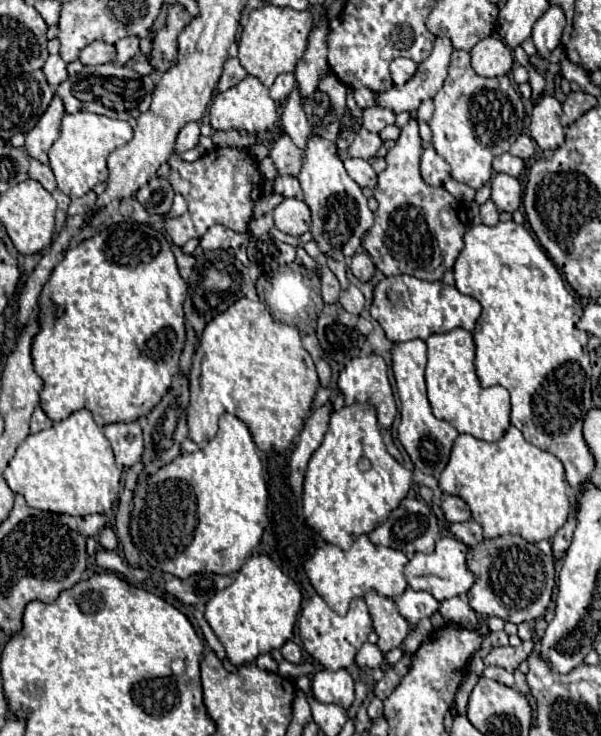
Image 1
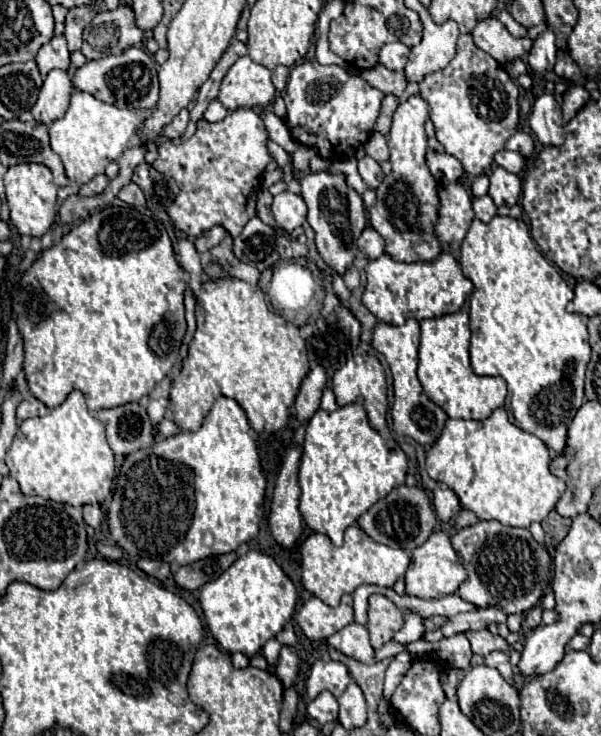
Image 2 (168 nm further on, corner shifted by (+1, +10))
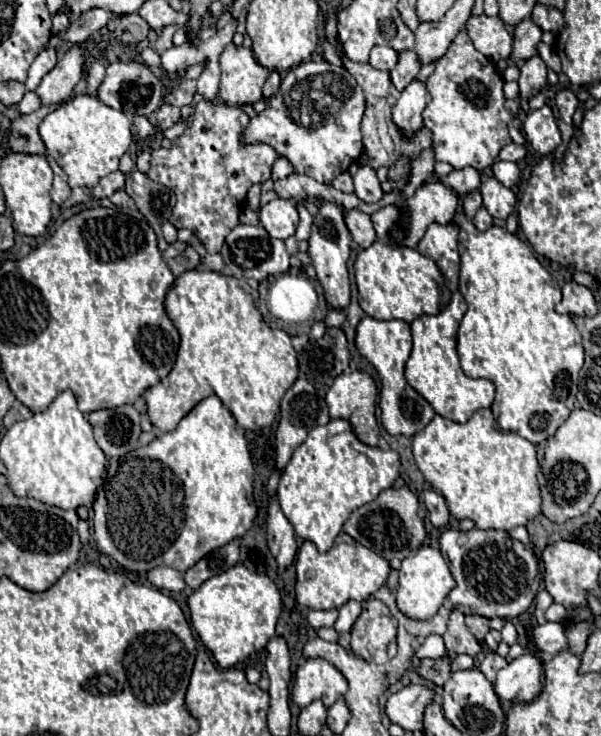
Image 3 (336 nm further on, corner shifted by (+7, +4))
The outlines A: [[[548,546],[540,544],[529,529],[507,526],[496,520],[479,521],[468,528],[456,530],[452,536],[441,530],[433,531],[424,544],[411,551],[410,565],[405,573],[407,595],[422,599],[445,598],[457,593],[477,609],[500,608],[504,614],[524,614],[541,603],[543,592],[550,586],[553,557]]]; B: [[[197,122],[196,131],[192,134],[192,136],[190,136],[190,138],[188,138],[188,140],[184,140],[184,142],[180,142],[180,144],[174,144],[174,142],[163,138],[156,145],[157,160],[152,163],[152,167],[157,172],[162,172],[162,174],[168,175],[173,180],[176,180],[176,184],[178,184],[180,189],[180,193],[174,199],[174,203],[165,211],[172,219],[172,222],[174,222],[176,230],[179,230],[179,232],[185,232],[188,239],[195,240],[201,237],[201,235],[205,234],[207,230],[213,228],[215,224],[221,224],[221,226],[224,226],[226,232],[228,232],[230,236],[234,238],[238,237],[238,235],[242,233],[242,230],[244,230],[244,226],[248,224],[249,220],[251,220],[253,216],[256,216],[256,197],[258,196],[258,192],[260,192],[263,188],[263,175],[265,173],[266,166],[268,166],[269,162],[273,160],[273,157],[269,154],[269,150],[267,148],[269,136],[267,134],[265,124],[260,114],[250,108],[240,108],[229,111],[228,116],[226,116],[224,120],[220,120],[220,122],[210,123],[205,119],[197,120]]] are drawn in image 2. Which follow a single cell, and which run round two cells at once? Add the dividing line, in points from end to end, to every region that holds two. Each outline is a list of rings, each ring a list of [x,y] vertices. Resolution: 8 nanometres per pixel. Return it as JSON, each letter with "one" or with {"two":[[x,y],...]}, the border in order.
{"A":{"two":[[451,536],[451,546],[467,572],[467,576],[457,587],[457,592]]},"B":"one"}

